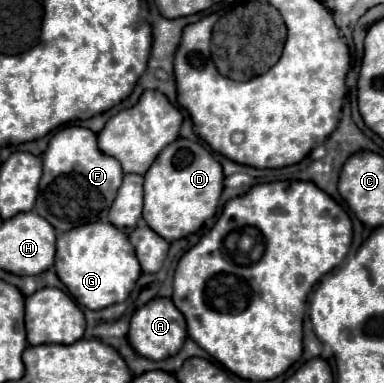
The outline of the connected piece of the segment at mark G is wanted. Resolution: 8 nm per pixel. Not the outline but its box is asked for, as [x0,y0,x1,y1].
[54,222,142,310]

